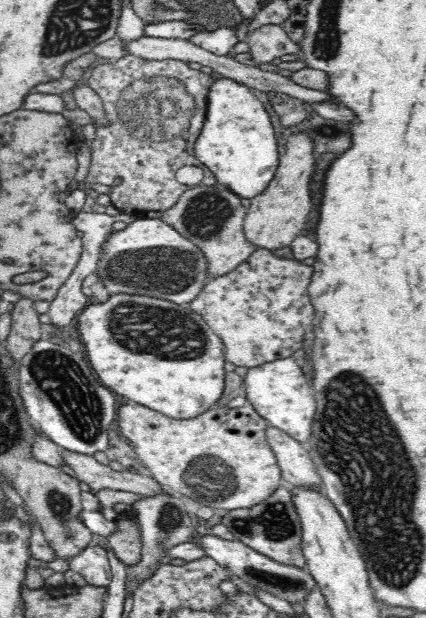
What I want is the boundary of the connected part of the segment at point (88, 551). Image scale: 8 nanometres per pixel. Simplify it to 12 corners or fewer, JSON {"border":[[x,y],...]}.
{"border":[[88,546],[69,560],[90,586],[111,582],[108,553]]}

